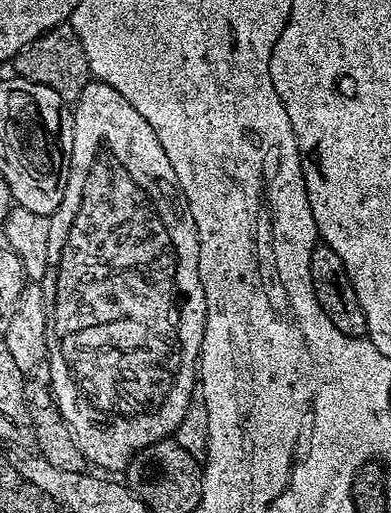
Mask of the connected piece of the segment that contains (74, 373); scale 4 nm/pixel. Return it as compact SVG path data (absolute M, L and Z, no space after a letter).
M90 80L87 82L85 91L81 91L81 95L73 103L73 112L75 122L73 123L73 151L71 152L71 170L69 171L69 179L65 187L65 195L61 199L61 207L57 207L57 211L51 214L51 226L49 227L49 263L47 270L42 279L43 298L45 299L45 315L47 316L47 356L45 363L49 367L49 375L51 376L51 393L55 396L55 405L61 411L61 415L65 419L65 423L71 428L75 434L75 442L81 447L81 451L87 456L88 462L96 470L111 471L107 469L126 470L127 465L134 459L137 453L140 453L145 447L149 447L158 441L168 440L178 429L178 425L185 419L186 411L189 410L191 396L197 386L197 370L199 367L199 352L201 351L201 343L205 335L205 323L207 322L207 300L205 299L205 287L199 278L199 240L197 239L197 227L195 220L191 218L191 212L188 211L183 200L183 194L177 183L177 175L173 171L173 163L169 163L169 155L165 155L165 147L161 147L161 139L157 139L157 131L153 131L153 127L149 123L145 123L145 119L137 110L133 108L133 103L129 103L129 99L125 99L125 95L121 95L121 91L113 91L113 87L109 87L104 81Z

